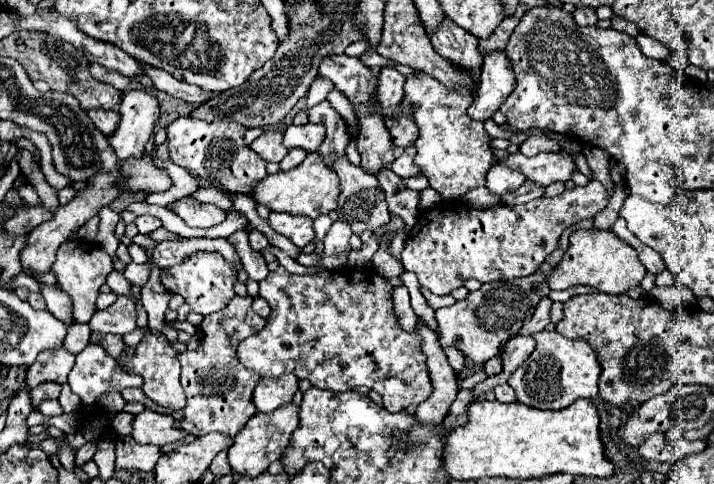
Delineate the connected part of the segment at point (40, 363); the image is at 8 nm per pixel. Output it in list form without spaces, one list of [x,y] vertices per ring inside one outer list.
[[[56,348],[56,350],[44,350],[38,354],[36,362],[28,368],[26,382],[28,386],[38,386],[40,382],[58,382],[66,384],[68,374],[74,366],[76,354],[68,352],[66,348]]]

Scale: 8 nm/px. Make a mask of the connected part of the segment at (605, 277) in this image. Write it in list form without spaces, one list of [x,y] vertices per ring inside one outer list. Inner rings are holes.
[[[578,230],[570,236],[570,248],[560,260],[552,274],[548,276],[548,286],[552,290],[564,290],[576,284],[598,288],[606,294],[626,294],[630,288],[636,288],[644,278],[646,270],[640,264],[636,250],[626,242],[616,238],[610,230]]]

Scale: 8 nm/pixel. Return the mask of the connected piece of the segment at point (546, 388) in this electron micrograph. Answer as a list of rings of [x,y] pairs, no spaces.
[[[556,330],[534,332],[532,338],[536,340],[536,350],[508,380],[516,392],[516,402],[540,410],[560,410],[578,398],[594,398],[598,394],[598,376],[602,368],[584,338],[570,340]]]

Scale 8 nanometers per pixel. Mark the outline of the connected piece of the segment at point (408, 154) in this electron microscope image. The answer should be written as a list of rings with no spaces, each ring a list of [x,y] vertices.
[[[408,146],[408,148],[404,148],[404,152],[392,162],[392,170],[398,174],[398,176],[402,176],[402,178],[410,178],[410,176],[416,176],[420,170],[414,166],[414,162],[412,162],[412,158],[414,158],[414,154],[416,154],[416,148],[414,146]]]

